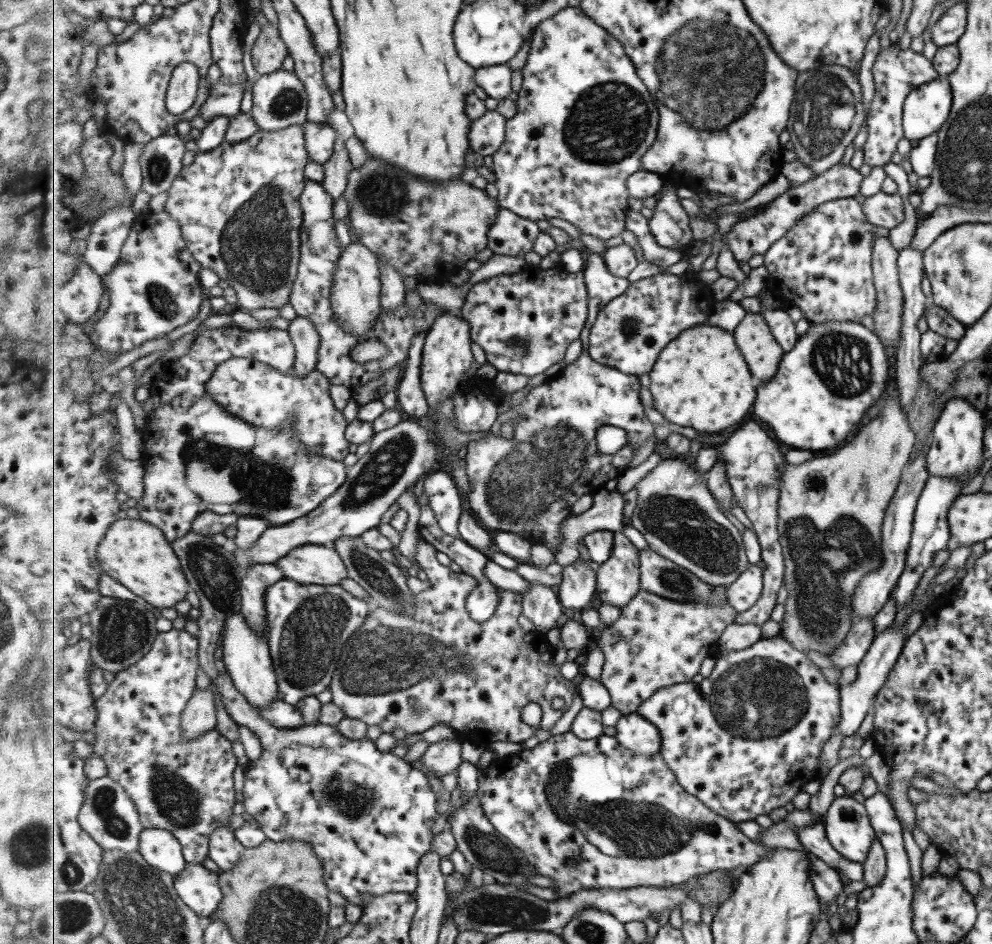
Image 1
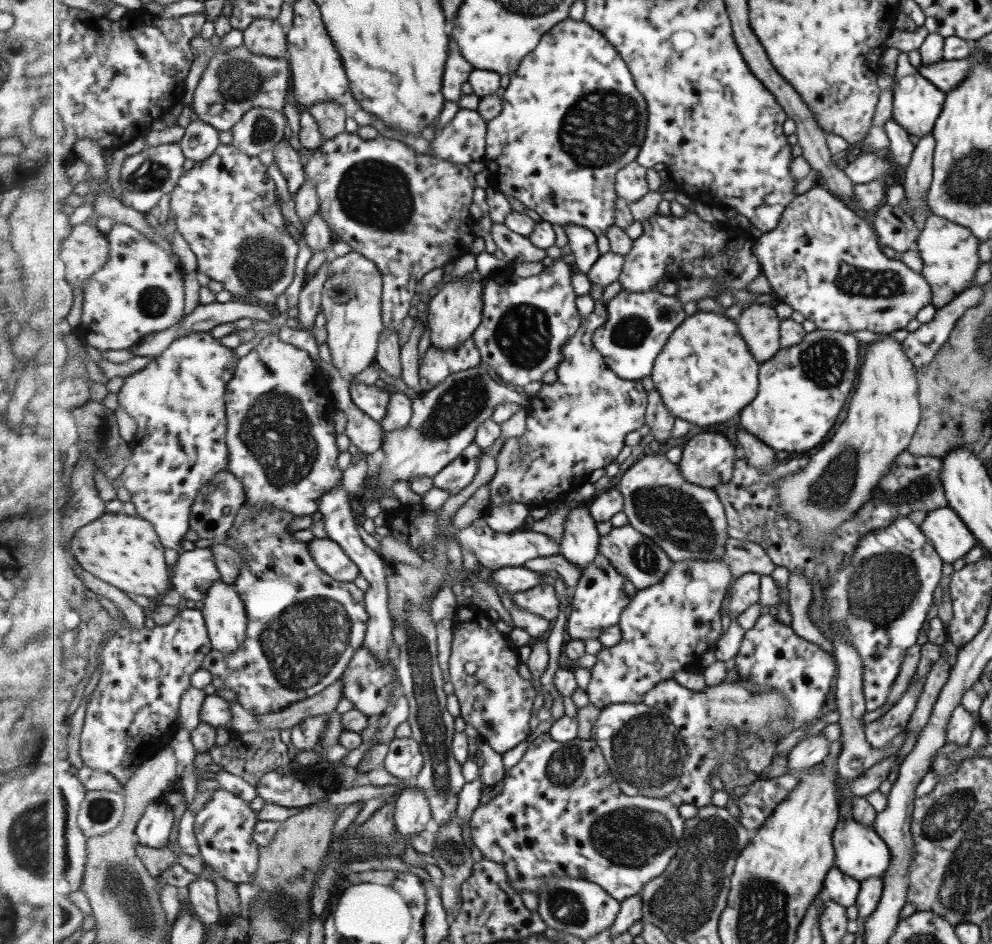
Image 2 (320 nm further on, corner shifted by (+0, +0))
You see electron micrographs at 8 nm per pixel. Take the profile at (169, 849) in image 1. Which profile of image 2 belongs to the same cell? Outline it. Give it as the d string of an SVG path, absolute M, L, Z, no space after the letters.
M161 796L145 809L145 814L136 828L136 835L139 836L141 845L151 848L167 847L173 824L175 824L175 814Z

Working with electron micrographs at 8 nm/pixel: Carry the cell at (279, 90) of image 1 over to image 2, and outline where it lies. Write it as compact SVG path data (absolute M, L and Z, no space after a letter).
M267 108L252 109L232 129L232 144L249 156L273 150L285 136L287 118L283 112Z

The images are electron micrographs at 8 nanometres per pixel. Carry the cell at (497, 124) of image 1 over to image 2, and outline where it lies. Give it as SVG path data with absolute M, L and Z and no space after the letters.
M459 110L430 141L432 154L452 163L485 161L488 121L477 110Z

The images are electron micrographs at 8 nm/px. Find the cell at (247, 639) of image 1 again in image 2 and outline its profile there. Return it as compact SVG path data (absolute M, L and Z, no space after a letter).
M217 580L209 588L202 612L210 632L212 648L234 654L246 642L249 626L246 602L233 585Z

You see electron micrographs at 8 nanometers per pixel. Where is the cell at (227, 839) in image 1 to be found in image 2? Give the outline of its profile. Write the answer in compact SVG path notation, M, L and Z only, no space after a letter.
M226 789L214 790L212 797L197 813L195 822L196 837L204 863L237 884L251 883L260 863L261 846L253 837L260 822L260 813L255 812L249 802Z

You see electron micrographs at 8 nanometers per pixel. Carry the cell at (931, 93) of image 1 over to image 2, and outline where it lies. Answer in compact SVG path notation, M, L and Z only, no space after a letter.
M899 53L895 63L893 78L892 110L890 119L907 134L922 137L931 132L935 120L941 112L945 94L940 92L933 84L920 76L916 68L909 64L907 53Z

